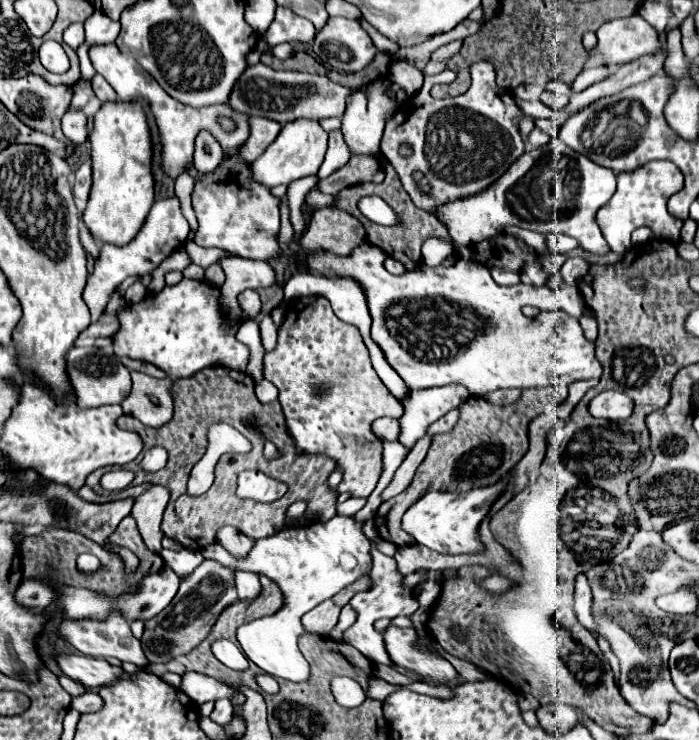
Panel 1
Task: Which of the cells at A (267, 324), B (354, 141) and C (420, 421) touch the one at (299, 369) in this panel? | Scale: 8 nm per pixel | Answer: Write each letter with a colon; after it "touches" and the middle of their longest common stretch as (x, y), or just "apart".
A: touches (275, 343)
B: apart
C: touches (403, 408)

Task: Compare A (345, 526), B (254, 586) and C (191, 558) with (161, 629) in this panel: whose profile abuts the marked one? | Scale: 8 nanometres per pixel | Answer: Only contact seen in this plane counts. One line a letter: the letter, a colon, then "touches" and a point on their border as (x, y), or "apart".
A: touches (221, 563)
B: touches (236, 586)
C: touches (193, 571)

